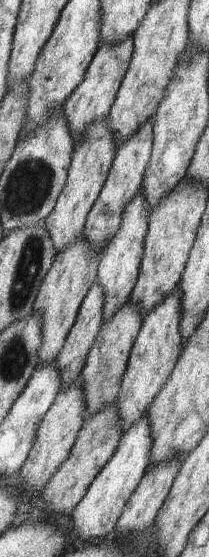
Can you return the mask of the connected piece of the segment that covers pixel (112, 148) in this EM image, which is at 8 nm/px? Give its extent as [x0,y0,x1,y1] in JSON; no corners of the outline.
[44,119,118,252]

